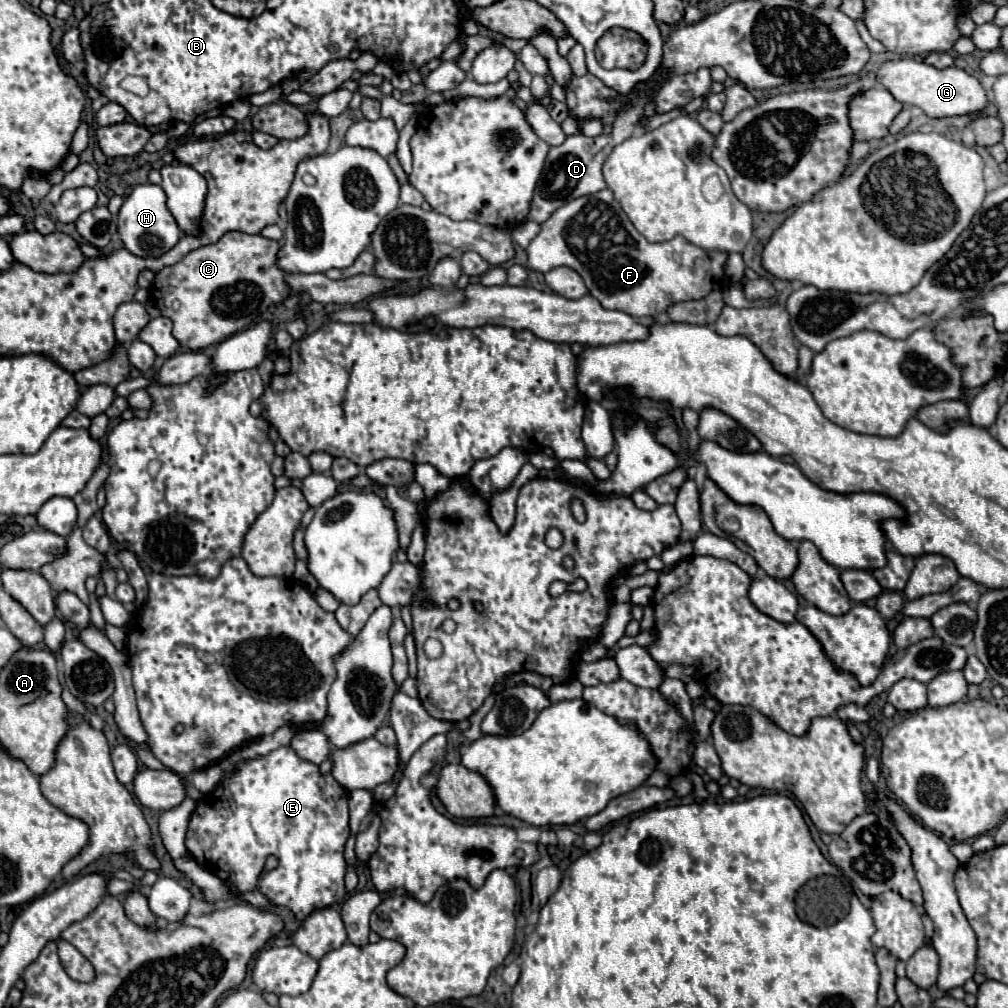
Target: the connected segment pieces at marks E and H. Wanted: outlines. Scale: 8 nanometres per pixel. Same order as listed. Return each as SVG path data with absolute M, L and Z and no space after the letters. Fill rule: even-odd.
M291 746L277 748L265 756L239 760L227 770L221 782L205 794L189 820L185 846L199 866L231 882L239 892L259 890L273 904L287 906L299 920L307 918L313 910L331 906L345 896L345 872L343 860L345 842L351 836L349 828L349 792L333 778L331 772L323 774L317 764L297 756ZM267 856L277 856L279 866L271 872L263 872Z
M141 184L133 188L119 210L119 236L125 248L141 258L157 258L169 252L179 242L181 230L175 218L169 214L169 208L165 206L165 192L161 190L161 186Z

